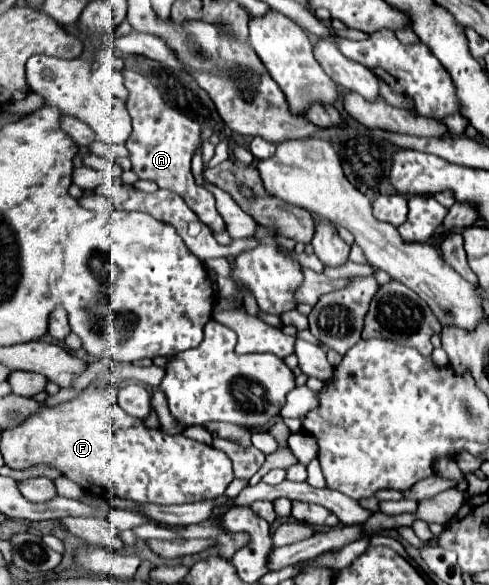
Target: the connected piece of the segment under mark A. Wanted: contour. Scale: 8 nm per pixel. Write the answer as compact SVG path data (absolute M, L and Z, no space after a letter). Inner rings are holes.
M125 71L125 87L129 91L127 97L127 111L133 119L133 133L125 141L125 147L131 151L129 159L133 165L133 171L139 175L139 179L149 179L159 185L159 189L171 189L177 195L185 199L191 211L197 213L197 217L209 225L213 233L225 231L223 217L215 209L215 197L211 191L199 187L191 175L191 157L201 143L201 127L187 115L179 113L171 105L167 105L161 97L161 93L139 73Z

